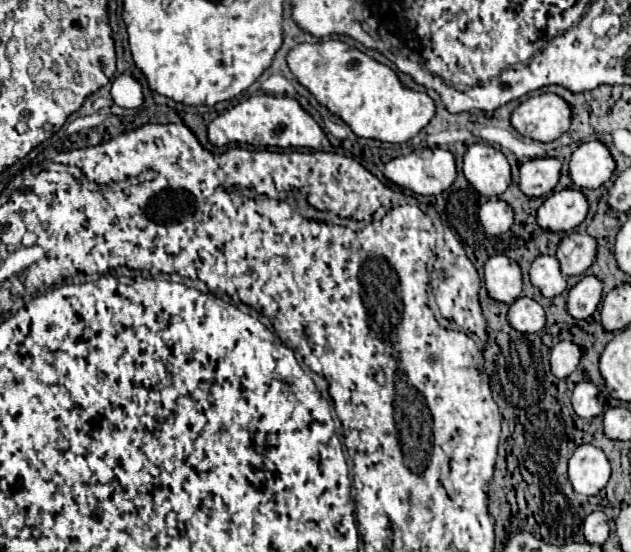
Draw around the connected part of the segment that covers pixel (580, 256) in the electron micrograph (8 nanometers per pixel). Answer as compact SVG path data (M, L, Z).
M568 233L556 251L564 275L582 275L596 259L598 243L588 233Z

